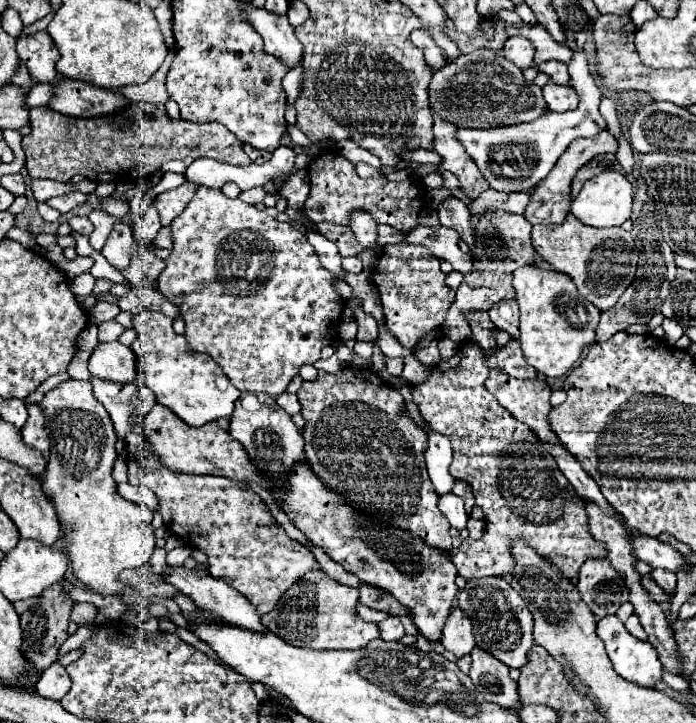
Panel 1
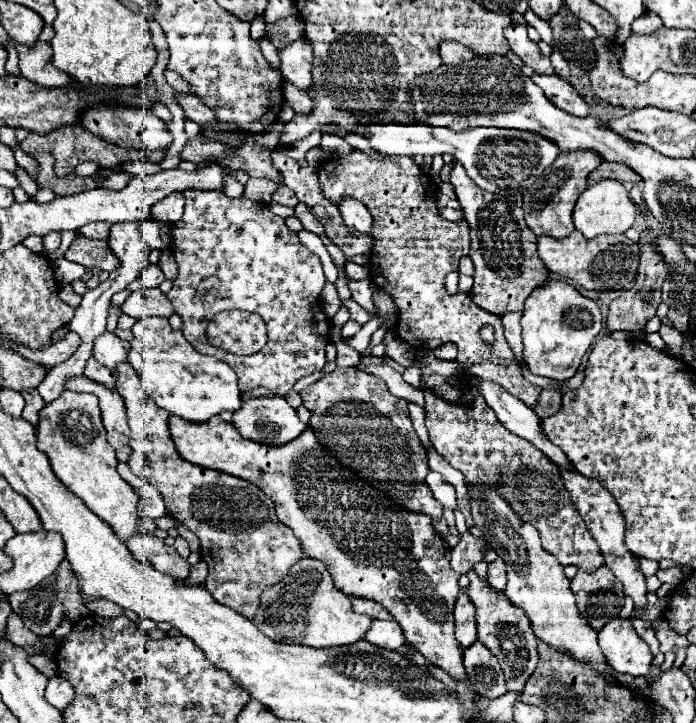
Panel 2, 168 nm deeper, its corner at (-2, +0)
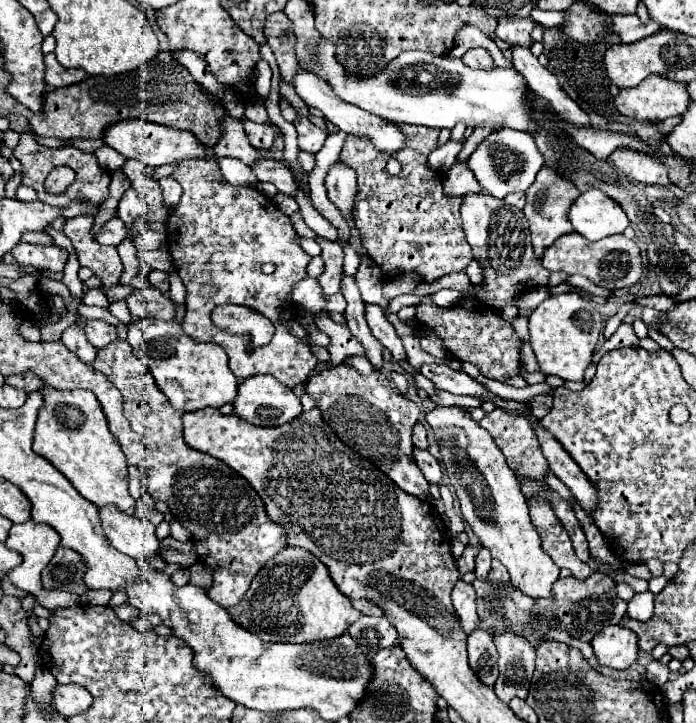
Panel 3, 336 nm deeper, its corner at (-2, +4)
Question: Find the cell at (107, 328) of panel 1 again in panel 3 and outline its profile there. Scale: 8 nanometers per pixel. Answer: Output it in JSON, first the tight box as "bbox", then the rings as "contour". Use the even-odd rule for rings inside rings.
{"bbox":[104,285,132,303],"contour":[[[114,285],[114,287],[104,287],[104,293],[108,297],[110,303],[114,301],[122,301],[126,299],[126,295],[132,291],[132,287],[122,287],[122,285]]]}

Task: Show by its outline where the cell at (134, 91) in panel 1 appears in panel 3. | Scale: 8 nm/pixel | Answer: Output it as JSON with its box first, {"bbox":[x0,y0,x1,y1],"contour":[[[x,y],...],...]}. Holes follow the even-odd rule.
{"bbox":[214,113,258,165],"contour":[[[230,113],[220,119],[220,139],[214,145],[214,153],[236,157],[246,165],[252,165],[252,161],[258,159],[244,131],[244,119],[234,119]]]}

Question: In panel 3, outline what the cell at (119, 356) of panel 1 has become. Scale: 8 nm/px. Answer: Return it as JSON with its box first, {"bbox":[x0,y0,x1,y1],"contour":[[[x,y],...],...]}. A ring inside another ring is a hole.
{"bbox":[84,321,118,349],"contour":[[[86,321],[84,331],[86,331],[86,337],[88,337],[90,345],[96,347],[96,349],[104,349],[118,339],[116,327],[108,325],[104,321]]]}

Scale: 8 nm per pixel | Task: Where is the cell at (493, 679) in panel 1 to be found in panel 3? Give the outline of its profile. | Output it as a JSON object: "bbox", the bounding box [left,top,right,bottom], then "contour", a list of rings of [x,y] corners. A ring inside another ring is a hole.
{"bbox":[468,629,498,687],"contour":[[[478,629],[468,635],[468,659],[478,679],[484,685],[494,687],[498,679],[498,653],[488,631]]]}

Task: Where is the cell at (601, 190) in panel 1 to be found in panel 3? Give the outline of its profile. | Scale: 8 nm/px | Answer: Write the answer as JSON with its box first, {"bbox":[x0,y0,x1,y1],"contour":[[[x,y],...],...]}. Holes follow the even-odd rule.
{"bbox":[570,189,630,241],"contour":[[[590,189],[574,201],[570,207],[570,221],[574,231],[584,235],[588,241],[622,233],[630,225],[624,209],[600,189]]]}

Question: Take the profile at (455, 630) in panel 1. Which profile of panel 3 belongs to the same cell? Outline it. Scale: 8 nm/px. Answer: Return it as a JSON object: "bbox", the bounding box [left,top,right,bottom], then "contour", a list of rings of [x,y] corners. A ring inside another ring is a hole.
{"bbox":[452,581,480,633],"contour":[[[464,581],[456,583],[456,587],[452,591],[452,605],[458,613],[464,633],[472,633],[474,629],[478,629],[480,617],[476,611],[476,591],[470,583],[464,583]]]}

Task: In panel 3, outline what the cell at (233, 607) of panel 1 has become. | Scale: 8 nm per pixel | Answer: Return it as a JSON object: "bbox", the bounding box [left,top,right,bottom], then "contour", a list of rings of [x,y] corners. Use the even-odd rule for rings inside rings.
{"bbox":[102,505,160,557],"contour":[[[114,505],[102,507],[102,525],[108,541],[130,557],[158,557],[160,541],[156,537],[156,527],[138,517],[130,517],[118,511]]]}

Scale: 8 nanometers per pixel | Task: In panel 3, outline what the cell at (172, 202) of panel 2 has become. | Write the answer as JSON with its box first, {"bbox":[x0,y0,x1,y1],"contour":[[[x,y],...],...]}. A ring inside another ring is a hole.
{"bbox":[160,177,182,209],"contour":[[[162,177],[160,179],[160,187],[162,187],[162,195],[164,195],[164,203],[174,209],[180,201],[180,195],[182,195],[182,187],[180,183],[176,183],[172,177]]]}

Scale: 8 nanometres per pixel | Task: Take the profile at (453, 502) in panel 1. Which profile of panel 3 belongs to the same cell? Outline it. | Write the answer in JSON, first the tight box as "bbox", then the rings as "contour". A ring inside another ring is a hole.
{"bbox":[414,449,442,485],"contour":[[[414,449],[414,457],[416,457],[416,463],[420,467],[420,471],[424,473],[424,477],[436,485],[442,483],[442,467],[438,463],[438,459],[430,453],[430,451],[420,451],[420,449]]]}

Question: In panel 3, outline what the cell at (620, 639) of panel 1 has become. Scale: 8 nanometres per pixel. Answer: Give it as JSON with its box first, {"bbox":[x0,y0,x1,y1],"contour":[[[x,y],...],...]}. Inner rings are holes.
{"bbox":[590,625,640,669],"contour":[[[622,625],[604,627],[590,641],[590,645],[598,657],[598,663],[612,667],[612,669],[628,669],[640,659],[640,647],[638,647],[636,633]]]}

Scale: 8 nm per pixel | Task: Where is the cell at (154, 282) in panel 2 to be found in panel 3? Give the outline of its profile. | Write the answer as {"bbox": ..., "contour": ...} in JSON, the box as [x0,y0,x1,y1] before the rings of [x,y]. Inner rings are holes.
{"bbox":[150,269,170,291],"contour":[[[156,269],[150,273],[150,283],[154,287],[158,287],[160,291],[168,291],[168,287],[170,287],[168,285],[168,275],[164,271],[156,271]]]}

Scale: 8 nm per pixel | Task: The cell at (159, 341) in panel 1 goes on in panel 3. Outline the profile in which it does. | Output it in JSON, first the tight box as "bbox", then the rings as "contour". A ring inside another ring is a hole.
{"bbox":[128,319,238,411],"contour":[[[136,319],[128,331],[128,343],[134,349],[134,355],[150,367],[158,389],[168,397],[172,407],[182,411],[198,411],[206,407],[218,409],[224,403],[234,401],[238,381],[230,373],[224,349],[218,345],[192,341],[184,335],[178,321]]]}

